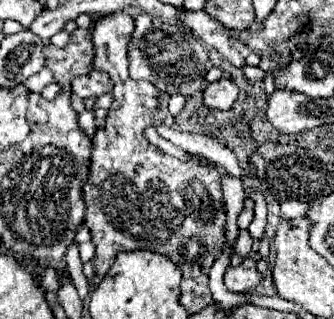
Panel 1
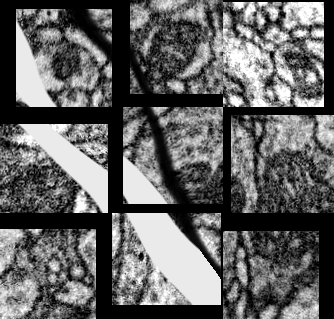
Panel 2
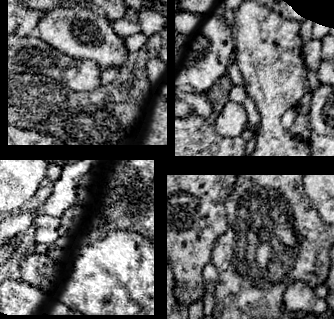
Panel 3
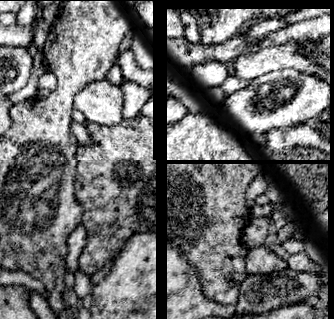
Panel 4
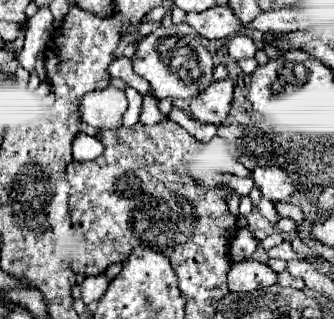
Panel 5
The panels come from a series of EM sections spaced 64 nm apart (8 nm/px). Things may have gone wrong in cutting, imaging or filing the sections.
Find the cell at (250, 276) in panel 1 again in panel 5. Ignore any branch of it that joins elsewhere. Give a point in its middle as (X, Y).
(252, 276)

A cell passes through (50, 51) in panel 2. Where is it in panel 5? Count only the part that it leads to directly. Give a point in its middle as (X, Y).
(295, 83)

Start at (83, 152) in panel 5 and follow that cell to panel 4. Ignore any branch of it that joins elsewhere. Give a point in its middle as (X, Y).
(82, 136)

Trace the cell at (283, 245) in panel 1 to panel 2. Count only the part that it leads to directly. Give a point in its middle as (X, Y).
(4, 301)

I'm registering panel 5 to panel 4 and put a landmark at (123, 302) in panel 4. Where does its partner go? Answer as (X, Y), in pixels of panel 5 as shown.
(126, 309)

